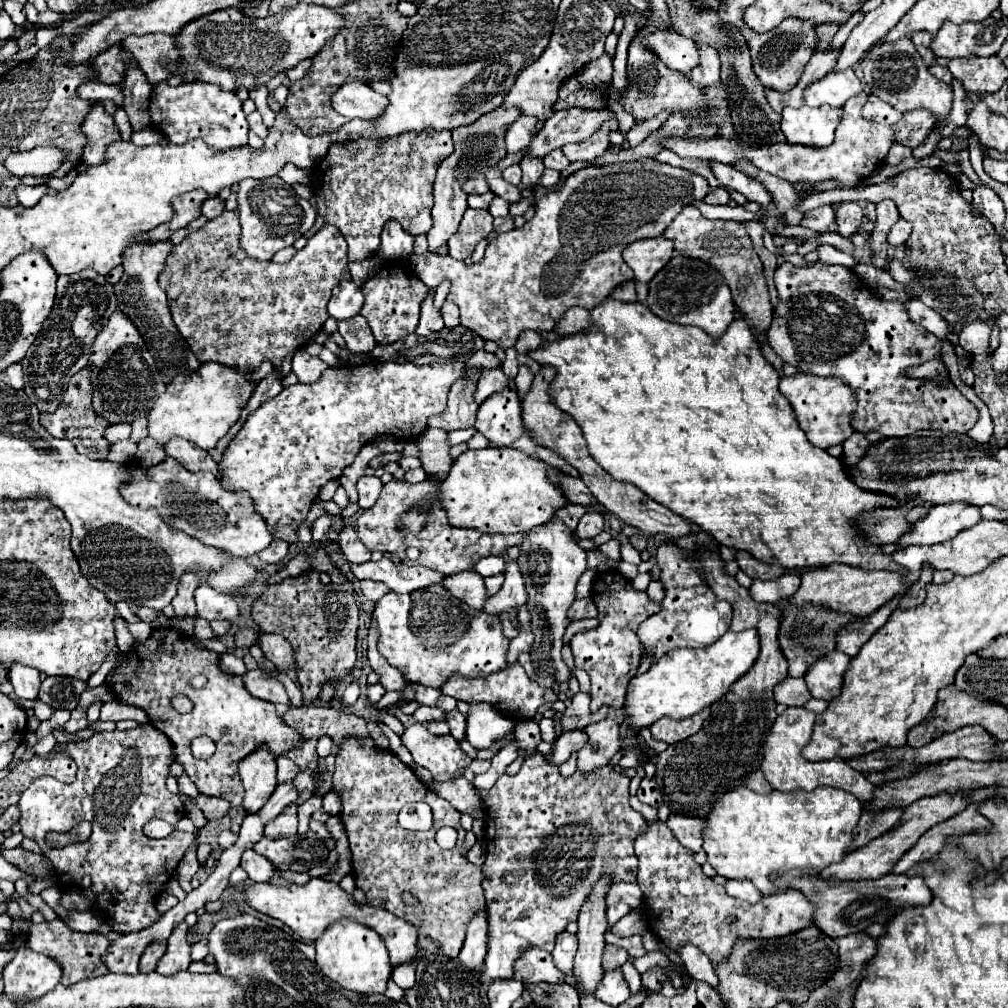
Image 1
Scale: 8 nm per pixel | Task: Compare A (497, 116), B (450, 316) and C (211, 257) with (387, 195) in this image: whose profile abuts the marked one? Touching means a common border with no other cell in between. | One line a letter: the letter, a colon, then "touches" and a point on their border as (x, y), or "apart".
A: touches (435, 179)
B: apart
C: touches (340, 233)

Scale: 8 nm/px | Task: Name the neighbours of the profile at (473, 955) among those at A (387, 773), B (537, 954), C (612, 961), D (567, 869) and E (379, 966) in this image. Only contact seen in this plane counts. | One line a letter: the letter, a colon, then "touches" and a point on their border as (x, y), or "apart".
A: touches (466, 930)
B: apart
C: apart
D: touches (487, 937)
E: apart

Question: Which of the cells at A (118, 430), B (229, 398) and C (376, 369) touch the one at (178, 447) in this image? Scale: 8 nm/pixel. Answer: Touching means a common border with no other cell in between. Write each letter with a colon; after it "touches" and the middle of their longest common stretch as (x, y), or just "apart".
A: apart
B: touches (188, 441)
C: touches (219, 470)

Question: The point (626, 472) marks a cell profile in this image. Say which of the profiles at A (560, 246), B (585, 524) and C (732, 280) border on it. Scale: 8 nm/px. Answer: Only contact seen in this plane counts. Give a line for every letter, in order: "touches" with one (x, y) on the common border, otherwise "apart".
A: touches (600, 301)
B: apart
C: touches (749, 324)

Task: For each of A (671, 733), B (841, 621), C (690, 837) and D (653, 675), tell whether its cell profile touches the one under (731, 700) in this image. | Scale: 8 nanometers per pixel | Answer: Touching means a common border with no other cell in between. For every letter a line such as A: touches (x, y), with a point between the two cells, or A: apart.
A: touches (693, 733)
B: touches (779, 645)
C: touches (688, 815)
D: touches (752, 664)

